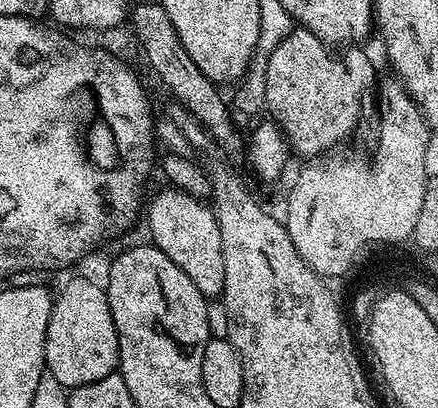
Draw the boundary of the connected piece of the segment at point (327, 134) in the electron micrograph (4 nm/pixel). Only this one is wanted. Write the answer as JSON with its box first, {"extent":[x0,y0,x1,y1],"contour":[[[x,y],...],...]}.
{"extent":[265,28,377,156],"contour":[[[294,28],[286,40],[278,44],[269,56],[266,67],[266,98],[265,107],[271,121],[275,122],[288,139],[291,153],[319,156],[333,148],[339,147],[356,130],[360,122],[360,109],[364,106],[364,97],[372,85],[377,85],[376,70],[364,50],[352,50],[348,58],[352,63],[347,66],[340,58],[335,58],[330,47],[310,30]]]}

